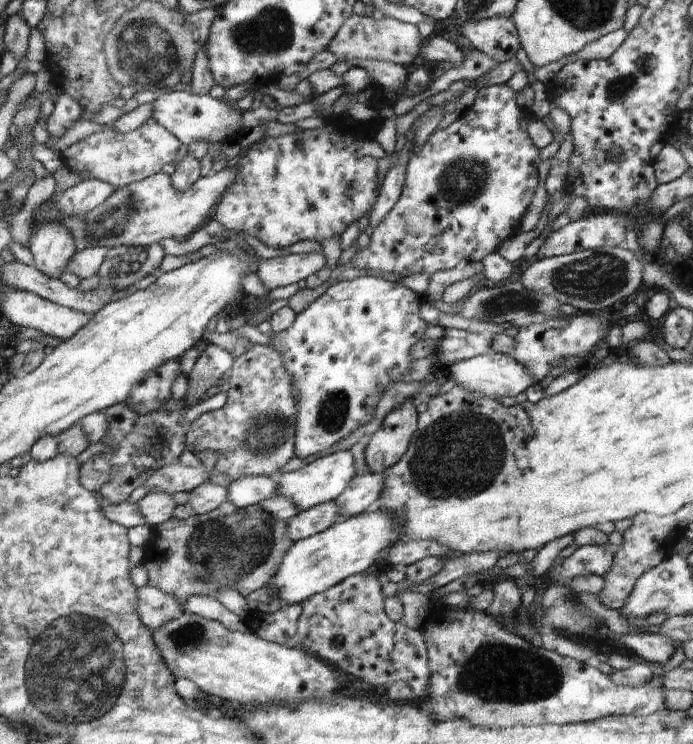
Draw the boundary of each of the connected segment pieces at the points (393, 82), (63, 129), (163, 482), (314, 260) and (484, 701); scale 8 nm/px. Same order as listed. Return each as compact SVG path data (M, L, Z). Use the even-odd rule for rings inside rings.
M360 58L337 61L330 70L341 77L354 67L364 68L368 76L373 77L377 86L391 91L397 91L404 87L409 76L407 70L401 64L378 60L362 60Z
M60 92L60 97L54 102L54 112L44 122L44 127L50 137L64 137L64 134L81 120L82 113L82 106L74 98Z
M201 462L196 467L165 463L160 469L155 470L144 485L148 492L163 491L171 495L178 492L190 493L206 483L211 474L218 474L218 472L216 470L207 472Z
M288 254L269 260L259 260L256 274L269 292L280 286L296 284L325 268L325 255Z
M430 598L433 605L421 632L427 646L431 682L426 700L432 698L433 710L428 711L437 721L452 717L466 718L482 727L514 727L517 725L564 725L584 723L604 717L633 715L646 717L666 710L665 695L668 689L621 686L610 675L605 675L588 663L559 656L556 652L535 648L510 630L499 627L498 620L486 612L473 610L469 605L452 606L442 603L442 598Z

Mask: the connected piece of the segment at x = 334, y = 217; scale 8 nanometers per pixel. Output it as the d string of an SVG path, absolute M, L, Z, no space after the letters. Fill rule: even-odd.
M329 119L328 126L322 129L314 130L299 130L296 133L289 133L280 137L267 137L265 136L258 143L253 144L250 148L246 149L243 158L238 162L237 166L239 168L239 174L236 181L223 193L221 201L218 202L215 212L213 213L212 220L220 223L222 227L230 230L239 230L247 232L248 234L256 237L262 243L272 246L272 248L286 248L290 245L296 244L302 240L316 240L320 244L326 239L332 238L334 236L341 236L346 228L355 221L357 222L366 212L370 212L372 208L370 206L378 198L378 193L376 192L377 186L377 161L370 156L356 156L358 149L358 142L360 141L370 141L376 140L376 127L377 122L365 121L359 123L355 128L346 128L345 120L338 119L335 124L330 126L331 120Z

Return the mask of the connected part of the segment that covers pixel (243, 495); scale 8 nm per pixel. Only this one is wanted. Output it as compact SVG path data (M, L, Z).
M249 475L238 478L227 488L228 502L237 508L260 505L268 498L277 496L277 477Z

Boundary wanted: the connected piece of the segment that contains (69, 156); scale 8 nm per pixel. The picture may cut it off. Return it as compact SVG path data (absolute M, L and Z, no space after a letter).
M151 117L140 128L127 134L118 133L114 128L96 132L72 144L61 154L61 159L68 169L82 178L99 179L118 190L160 173L165 164L174 163L180 145L174 134L166 131L164 126Z

